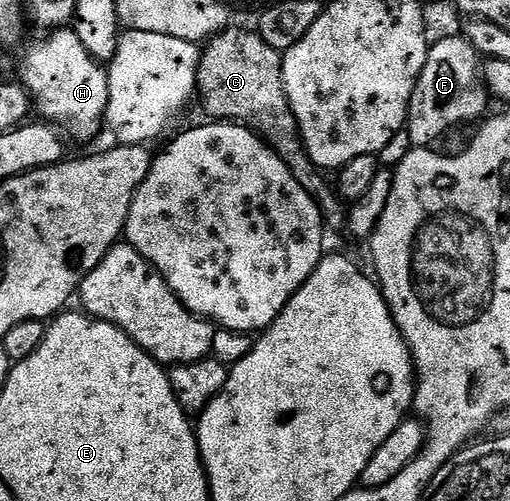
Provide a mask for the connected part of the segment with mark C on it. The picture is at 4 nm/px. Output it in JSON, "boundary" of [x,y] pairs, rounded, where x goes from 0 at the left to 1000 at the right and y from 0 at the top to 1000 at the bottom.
{"boundary":[[[445,54],[410,76],[390,108],[386,166],[388,198],[414,240],[453,242],[480,250],[508,267],[545,315],[559,325],[596,381],[612,389],[629,417],[633,447],[671,461],[682,431],[676,407],[653,371],[633,355],[629,339],[612,325],[594,291],[586,250],[555,170],[553,112],[547,100],[518,86],[502,62]]]}

